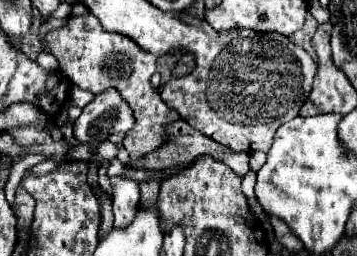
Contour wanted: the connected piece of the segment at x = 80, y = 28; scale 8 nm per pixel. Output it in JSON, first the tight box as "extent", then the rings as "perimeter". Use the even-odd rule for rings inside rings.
{"extent":[48,21,180,167],"perimeter":[[[68,21],[62,29],[48,33],[52,55],[60,61],[62,71],[72,83],[90,93],[100,93],[106,87],[116,87],[120,95],[130,103],[136,123],[134,129],[126,133],[124,147],[130,153],[130,167],[136,167],[136,159],[154,151],[162,141],[164,123],[176,121],[180,115],[162,103],[160,93],[152,89],[150,77],[156,71],[154,55],[142,51],[138,43],[120,33],[108,33],[102,29],[100,21]]]}

